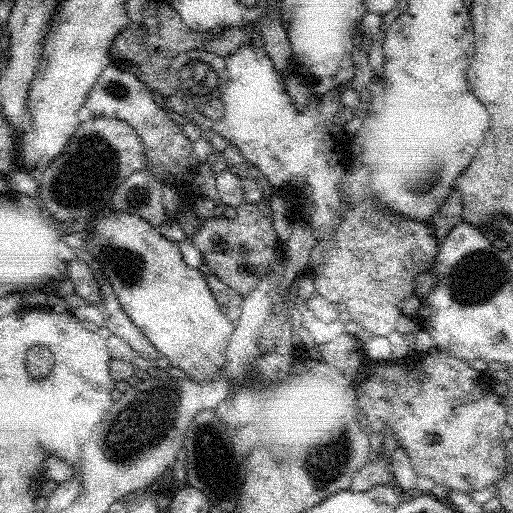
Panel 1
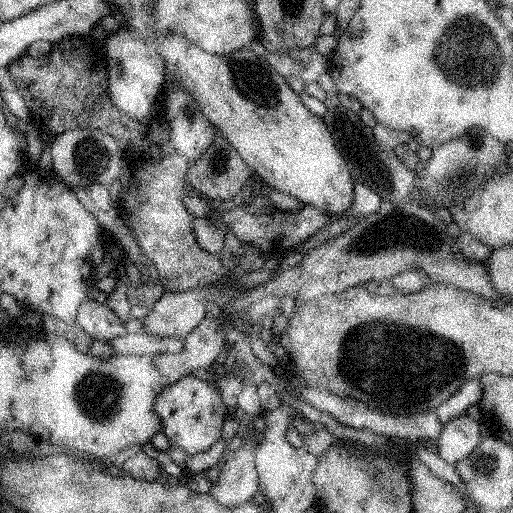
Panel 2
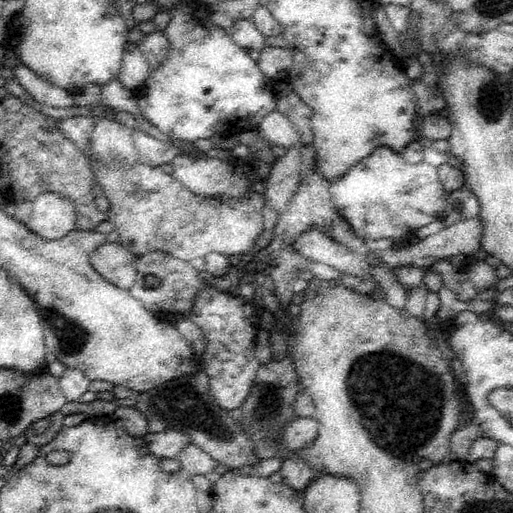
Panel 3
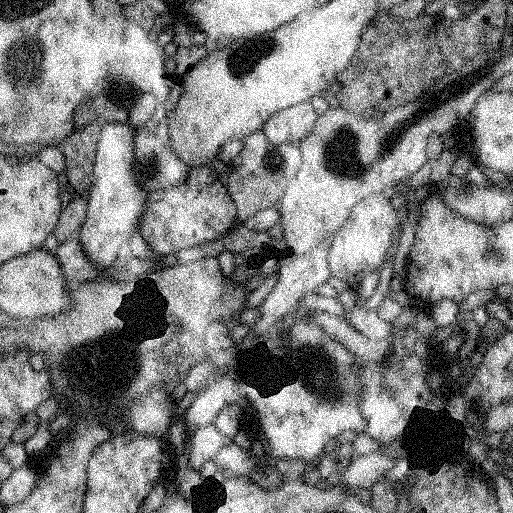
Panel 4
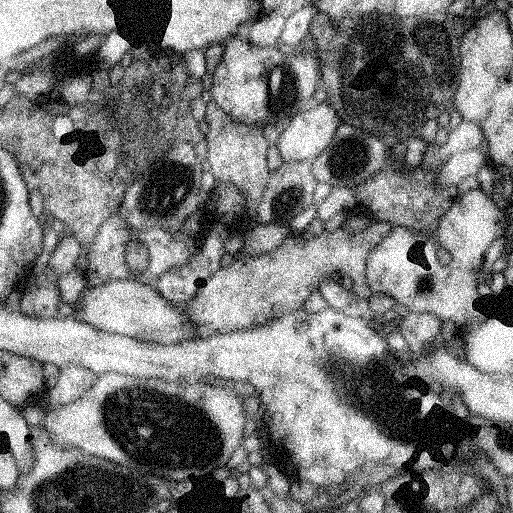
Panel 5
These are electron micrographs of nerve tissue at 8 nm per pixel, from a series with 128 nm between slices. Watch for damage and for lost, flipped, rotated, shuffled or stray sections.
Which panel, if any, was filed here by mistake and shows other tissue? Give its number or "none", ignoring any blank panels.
none

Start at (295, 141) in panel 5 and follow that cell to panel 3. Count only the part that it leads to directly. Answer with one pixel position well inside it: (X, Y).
(117, 265)

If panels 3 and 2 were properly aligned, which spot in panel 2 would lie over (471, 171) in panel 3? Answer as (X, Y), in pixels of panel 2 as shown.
(185, 489)

